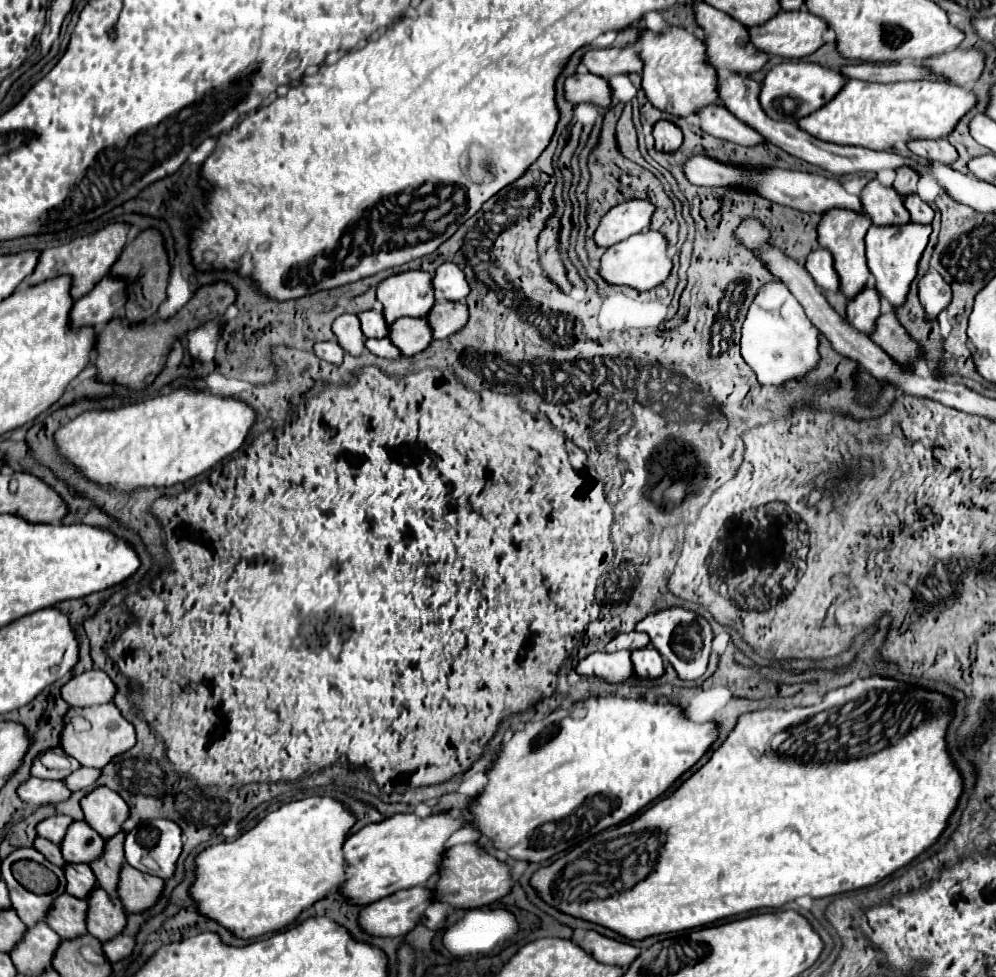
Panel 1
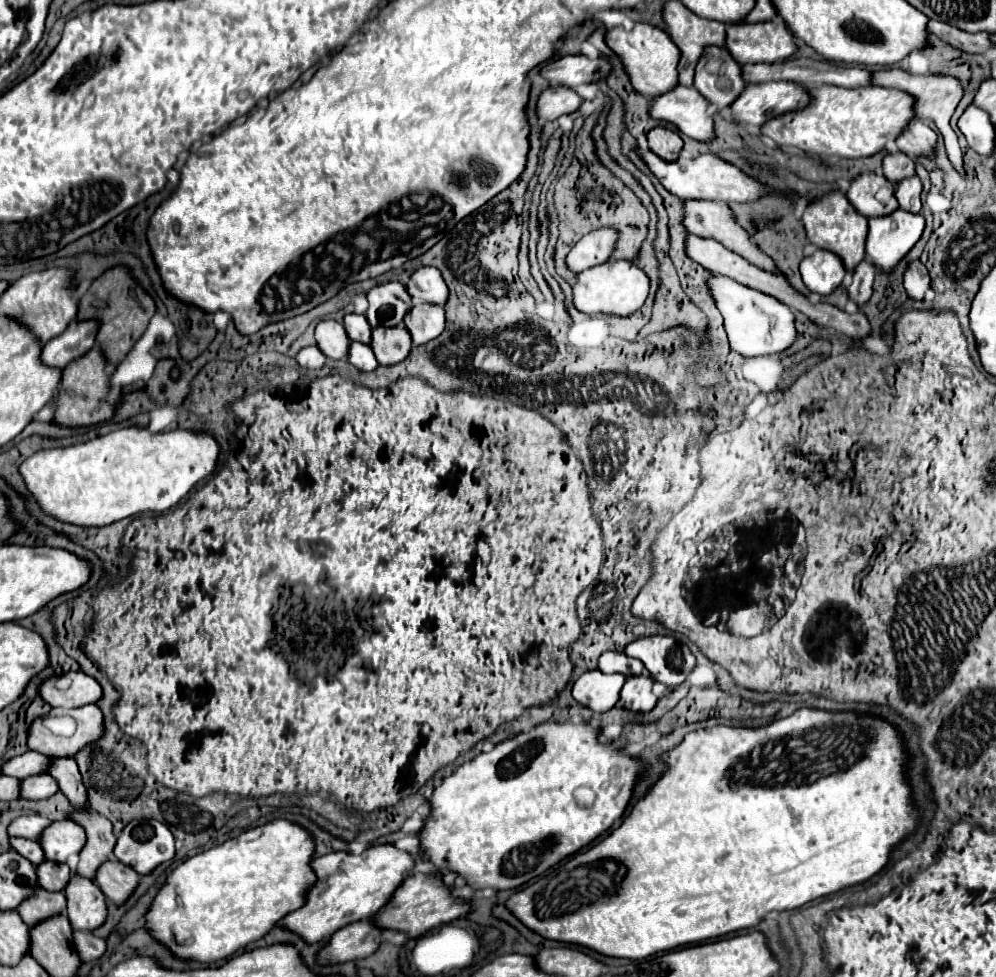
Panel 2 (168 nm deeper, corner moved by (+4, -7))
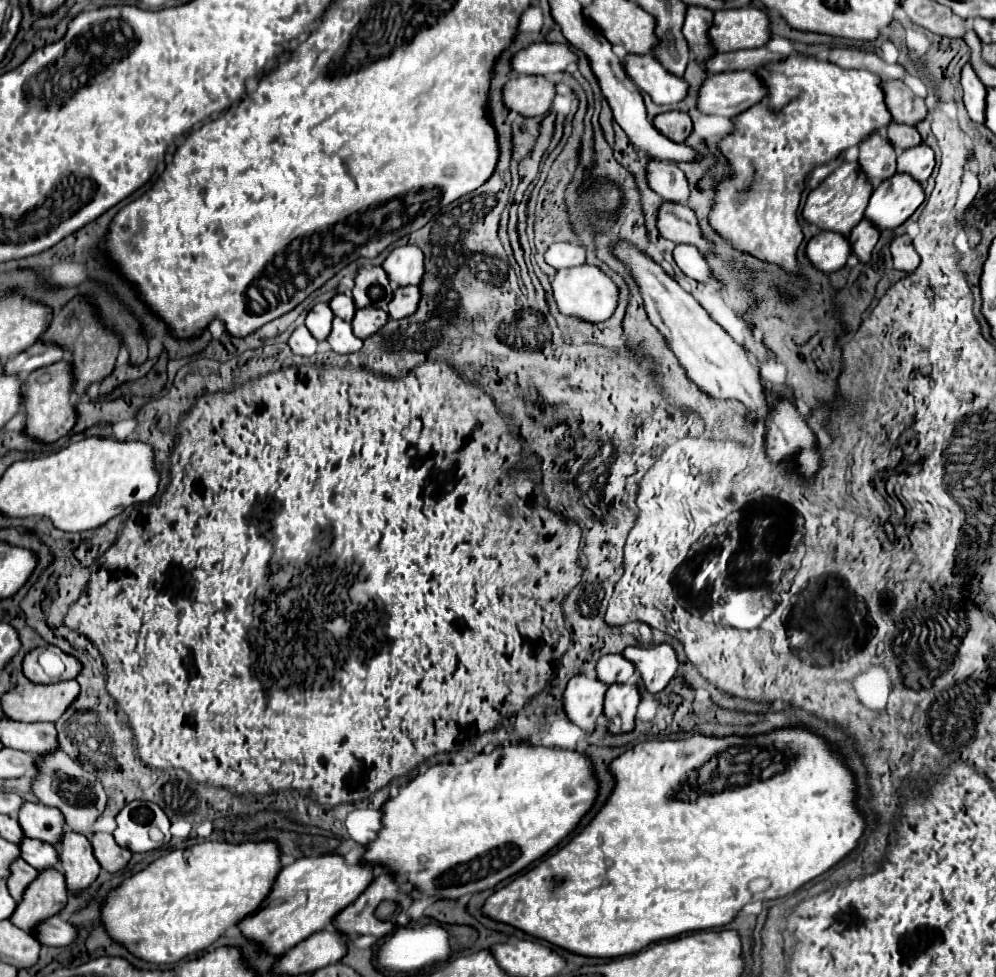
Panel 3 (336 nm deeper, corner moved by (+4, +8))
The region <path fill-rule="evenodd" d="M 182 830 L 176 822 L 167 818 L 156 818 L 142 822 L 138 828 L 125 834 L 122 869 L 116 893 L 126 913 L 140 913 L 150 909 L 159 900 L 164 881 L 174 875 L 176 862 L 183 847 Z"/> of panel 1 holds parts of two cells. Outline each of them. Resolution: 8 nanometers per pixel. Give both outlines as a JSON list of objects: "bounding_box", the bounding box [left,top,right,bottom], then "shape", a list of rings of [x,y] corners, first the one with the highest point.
[{"bounding_box":[124,818,183,880],"shape":[[[156,818],[142,822],[138,828],[125,834],[124,855],[125,862],[145,874],[153,874],[166,880],[174,875],[176,862],[180,857],[183,847],[182,830],[176,822],[167,818]]]},{"bounding_box":[115,862,164,913],"shape":[[[123,862],[115,895],[122,902],[126,913],[140,913],[150,909],[159,900],[164,881],[153,874],[139,872]]]}]

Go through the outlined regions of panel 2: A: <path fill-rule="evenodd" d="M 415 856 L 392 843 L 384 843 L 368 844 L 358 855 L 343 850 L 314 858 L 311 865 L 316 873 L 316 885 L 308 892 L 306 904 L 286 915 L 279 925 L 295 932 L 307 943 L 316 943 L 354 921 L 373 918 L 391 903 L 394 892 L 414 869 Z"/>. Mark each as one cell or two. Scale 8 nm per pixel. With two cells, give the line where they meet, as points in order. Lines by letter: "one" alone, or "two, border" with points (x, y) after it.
A: one

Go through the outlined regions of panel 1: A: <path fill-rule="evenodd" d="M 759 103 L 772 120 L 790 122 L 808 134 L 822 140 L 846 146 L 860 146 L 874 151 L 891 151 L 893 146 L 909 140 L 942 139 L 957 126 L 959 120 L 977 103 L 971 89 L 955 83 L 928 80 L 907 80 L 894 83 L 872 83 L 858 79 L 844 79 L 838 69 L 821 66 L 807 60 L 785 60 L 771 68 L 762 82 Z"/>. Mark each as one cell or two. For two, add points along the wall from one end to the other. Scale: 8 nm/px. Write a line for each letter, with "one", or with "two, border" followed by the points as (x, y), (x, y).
A: two, border (846, 79), (840, 90), (828, 102), (824, 103), (816, 111), (811, 111), (795, 123)

